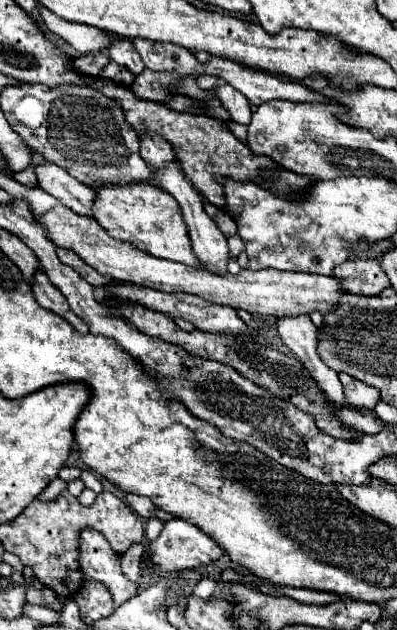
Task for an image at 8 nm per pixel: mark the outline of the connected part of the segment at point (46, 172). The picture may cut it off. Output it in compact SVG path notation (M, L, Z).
M44 163L40 167L34 167L38 177L38 187L56 197L64 207L74 211L76 215L90 215L94 205L94 189L86 187L84 183L76 181L72 175L68 175L64 169L56 167L54 163Z

